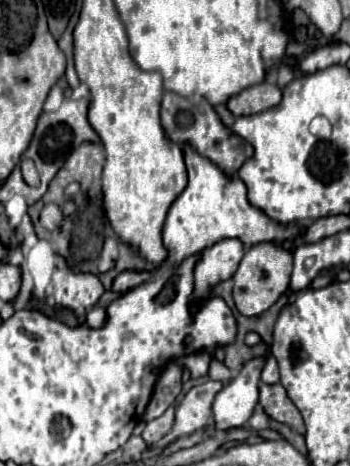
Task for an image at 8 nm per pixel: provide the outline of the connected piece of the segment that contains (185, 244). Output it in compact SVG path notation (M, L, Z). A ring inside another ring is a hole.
M184 145L184 161L188 169L188 185L186 189L176 197L172 203L164 229L162 229L162 239L168 257L154 269L154 271L124 271L120 273L112 289L118 293L124 293L148 279L154 279L158 269L172 267L180 263L184 257L194 255L204 251L206 247L212 247L214 243L222 239L242 239L246 247L258 245L264 241L282 241L288 237L294 237L296 225L278 225L272 219L268 219L260 209L252 207L246 199L246 185L242 183L240 177L228 177L222 169L218 169L214 163L210 163L206 157L198 155L194 147Z

